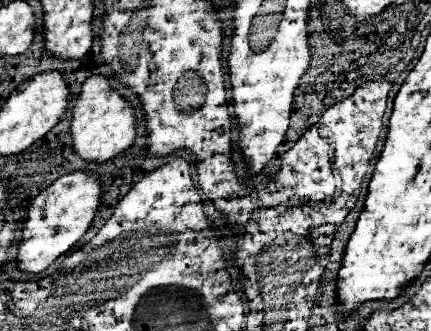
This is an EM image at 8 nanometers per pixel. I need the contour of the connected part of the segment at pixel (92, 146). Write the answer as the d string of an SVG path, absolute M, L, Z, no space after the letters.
M90 76L84 80L80 94L72 108L72 150L86 162L106 162L132 146L136 138L134 108L110 88L110 80L104 76Z

